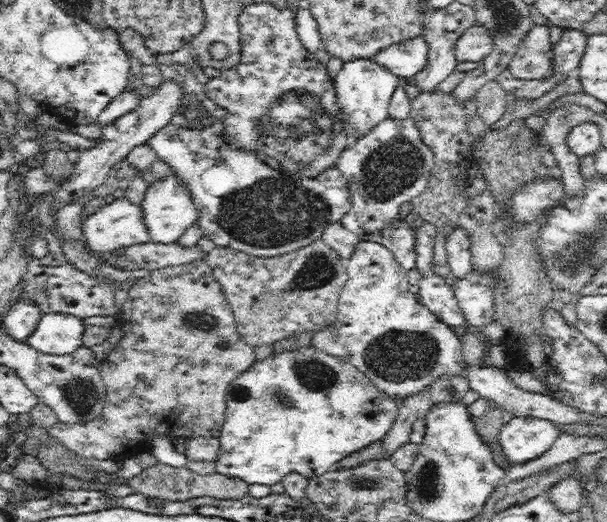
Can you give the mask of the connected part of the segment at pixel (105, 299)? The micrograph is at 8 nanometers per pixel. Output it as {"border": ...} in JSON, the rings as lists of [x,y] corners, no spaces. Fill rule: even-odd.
{"border":[[[38,228],[37,234],[46,237],[50,241],[50,249],[48,255],[42,257],[42,259],[32,258],[19,289],[25,289],[27,295],[38,302],[42,314],[57,312],[72,315],[81,321],[88,317],[116,315],[119,311],[114,296],[116,285],[102,276],[90,275],[83,270],[78,270],[76,266],[68,262],[55,237],[45,228]]]}

